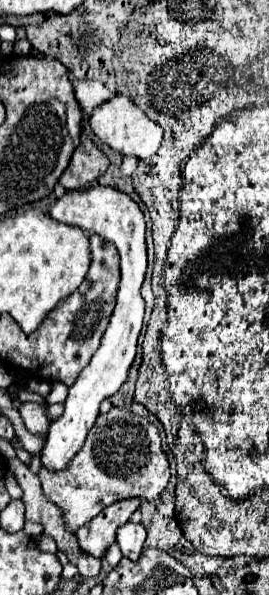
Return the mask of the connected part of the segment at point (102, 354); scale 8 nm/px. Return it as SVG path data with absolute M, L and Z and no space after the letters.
M94 186L80 192L66 192L62 198L58 198L52 204L48 214L62 224L78 226L84 232L98 234L104 240L112 242L120 252L120 270L122 270L116 308L102 336L102 344L94 352L90 364L80 372L76 382L70 386L70 394L64 404L64 414L58 420L50 422L48 428L46 446L42 450L42 464L58 470L64 468L70 462L70 458L80 450L90 428L98 418L100 402L110 398L114 392L118 392L136 356L136 340L144 318L144 298L140 296L140 286L146 274L146 242L144 242L146 220L140 206L128 194L110 186Z

